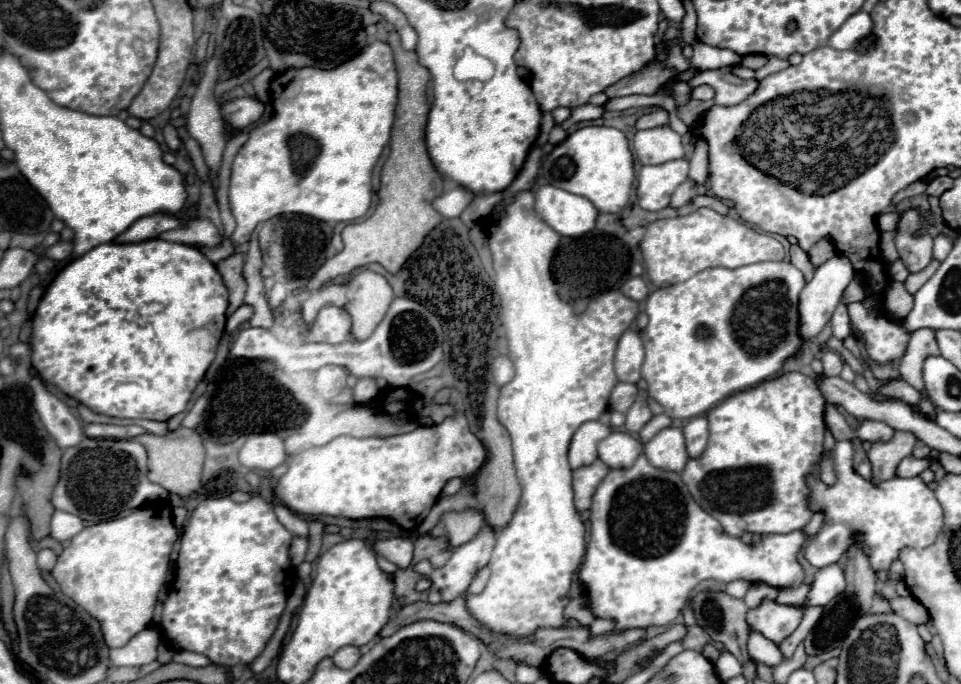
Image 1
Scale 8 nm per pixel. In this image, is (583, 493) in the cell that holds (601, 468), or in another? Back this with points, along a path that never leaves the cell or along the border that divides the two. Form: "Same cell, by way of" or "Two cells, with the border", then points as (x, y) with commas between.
Same cell, by way of (583, 490)

